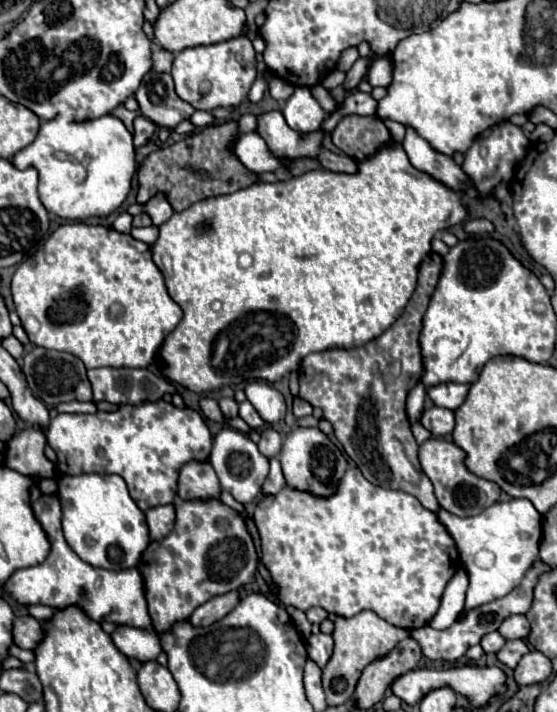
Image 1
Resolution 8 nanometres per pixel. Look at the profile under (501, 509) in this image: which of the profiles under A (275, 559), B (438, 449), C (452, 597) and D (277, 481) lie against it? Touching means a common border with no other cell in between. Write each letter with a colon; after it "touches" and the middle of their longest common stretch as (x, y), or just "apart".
A: touches (451, 537)
B: touches (467, 516)
C: touches (465, 592)
D: apart

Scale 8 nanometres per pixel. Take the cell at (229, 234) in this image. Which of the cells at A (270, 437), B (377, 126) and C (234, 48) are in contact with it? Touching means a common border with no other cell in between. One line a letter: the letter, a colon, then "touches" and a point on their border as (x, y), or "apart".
A: apart
B: touches (374, 151)
C: apart

